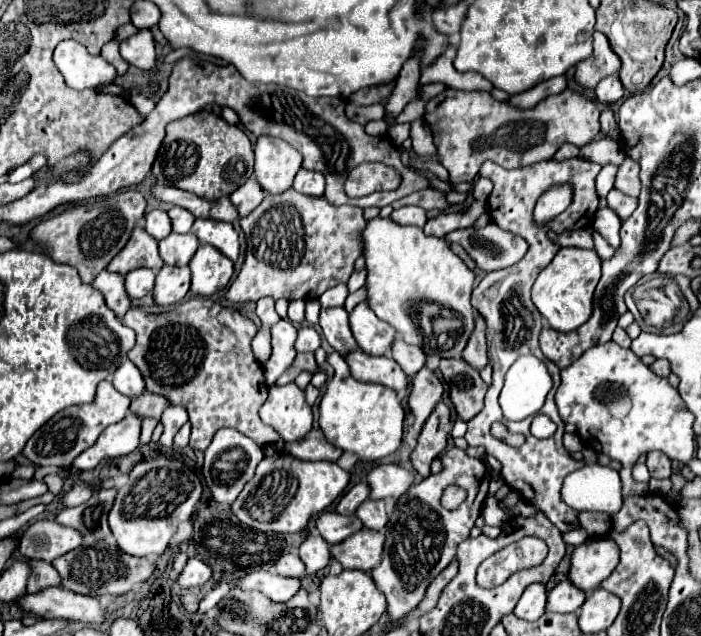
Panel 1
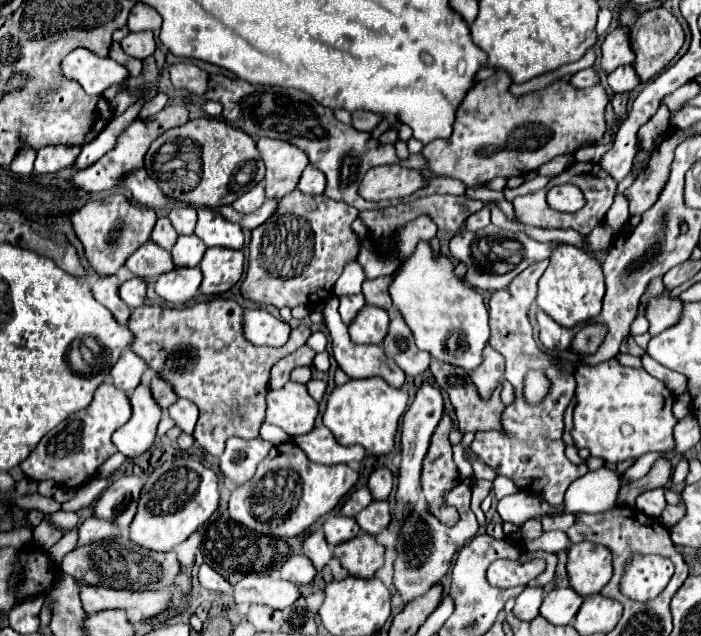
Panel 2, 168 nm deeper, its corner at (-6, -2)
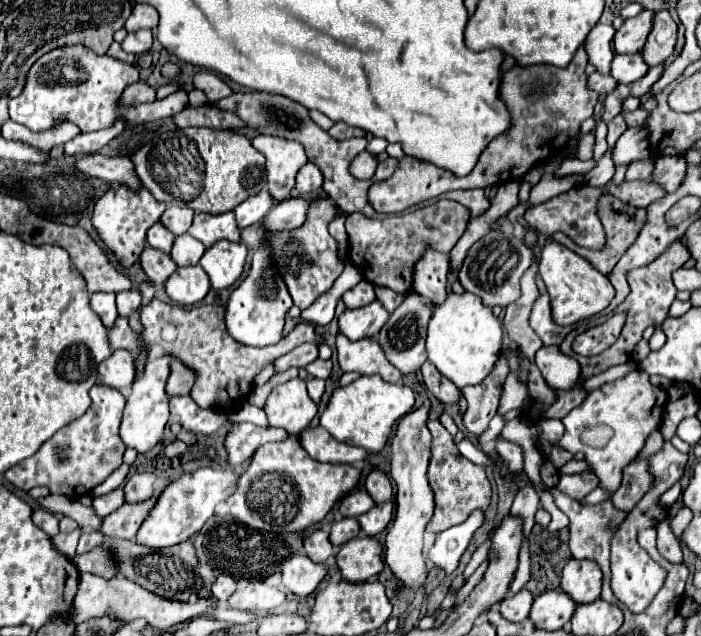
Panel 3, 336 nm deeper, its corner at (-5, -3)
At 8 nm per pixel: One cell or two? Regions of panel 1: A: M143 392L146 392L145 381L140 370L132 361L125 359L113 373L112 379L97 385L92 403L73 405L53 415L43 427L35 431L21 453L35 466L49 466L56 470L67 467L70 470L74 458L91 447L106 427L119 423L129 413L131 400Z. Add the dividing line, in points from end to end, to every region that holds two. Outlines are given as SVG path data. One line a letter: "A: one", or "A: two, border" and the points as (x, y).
A: two, border (112, 379), (113, 386), (130, 400)

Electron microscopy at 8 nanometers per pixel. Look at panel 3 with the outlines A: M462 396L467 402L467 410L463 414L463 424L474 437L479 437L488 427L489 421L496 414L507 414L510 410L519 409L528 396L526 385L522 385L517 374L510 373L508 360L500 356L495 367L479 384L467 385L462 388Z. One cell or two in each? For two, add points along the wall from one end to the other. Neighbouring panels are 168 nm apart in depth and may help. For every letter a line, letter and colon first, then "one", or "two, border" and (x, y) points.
A: two, border (510, 373), (502, 383), (496, 413)

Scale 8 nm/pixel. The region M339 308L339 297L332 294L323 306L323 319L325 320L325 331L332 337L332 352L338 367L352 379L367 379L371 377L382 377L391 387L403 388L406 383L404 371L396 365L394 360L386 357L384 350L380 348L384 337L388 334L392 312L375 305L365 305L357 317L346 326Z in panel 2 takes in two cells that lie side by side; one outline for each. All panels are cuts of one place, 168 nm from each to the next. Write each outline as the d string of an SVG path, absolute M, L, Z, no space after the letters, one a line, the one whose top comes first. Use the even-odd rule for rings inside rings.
M332 294L323 306L323 319L326 325L325 331L329 332L329 335L332 337L331 346L332 352L334 352L333 357L336 358L338 367L352 379L382 377L391 387L403 388L406 383L404 371L396 365L394 360L386 357L384 350L380 348L379 344L357 344L351 341L348 327L345 325L340 312L338 312L338 308L339 297L336 294Z
M365 305L347 325L351 341L357 344L379 344L388 334L392 312L375 305Z

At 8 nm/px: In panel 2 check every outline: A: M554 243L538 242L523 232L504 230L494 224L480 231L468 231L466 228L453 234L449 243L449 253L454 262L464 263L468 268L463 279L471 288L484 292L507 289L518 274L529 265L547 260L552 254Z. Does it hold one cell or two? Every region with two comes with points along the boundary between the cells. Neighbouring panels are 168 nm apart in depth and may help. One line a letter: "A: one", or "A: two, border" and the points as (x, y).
A: one

